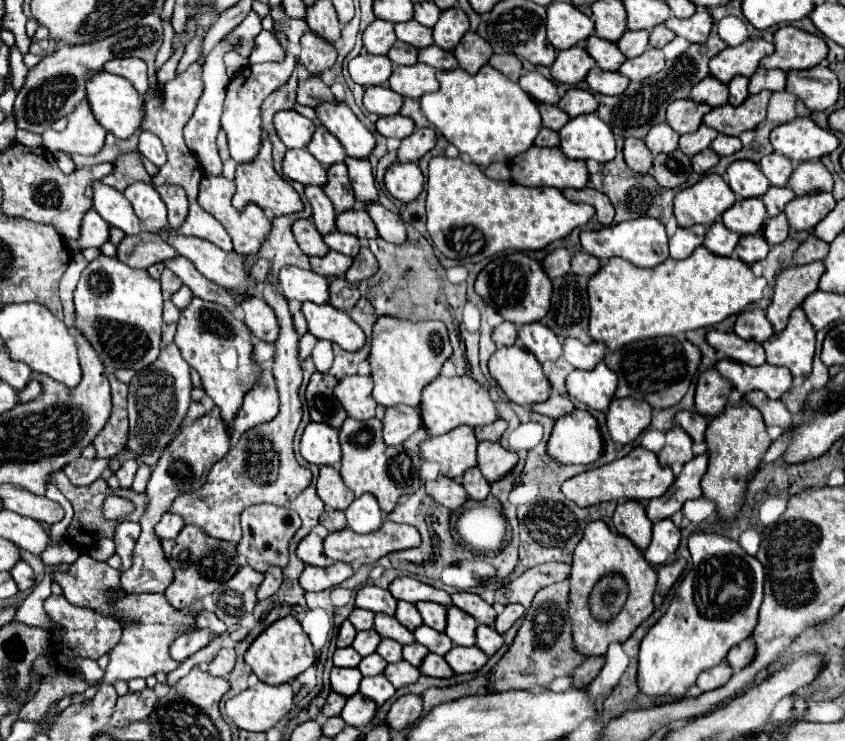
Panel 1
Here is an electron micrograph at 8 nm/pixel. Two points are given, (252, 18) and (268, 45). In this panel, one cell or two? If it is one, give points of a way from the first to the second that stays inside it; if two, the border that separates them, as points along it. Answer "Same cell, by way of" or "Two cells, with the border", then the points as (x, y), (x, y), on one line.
Two cells, with the border (248, 59), (250, 57), (250, 54), (252, 53), (252, 50), (254, 49), (255, 41), (258, 37), (258, 34), (260, 34), (260, 32), (263, 30)

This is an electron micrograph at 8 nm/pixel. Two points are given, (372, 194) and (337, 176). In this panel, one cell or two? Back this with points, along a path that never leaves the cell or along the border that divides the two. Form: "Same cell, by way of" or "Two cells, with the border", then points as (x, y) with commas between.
Two cells, with the border (344, 162), (346, 163), (347, 171), (350, 177), (350, 182), (352, 183), (352, 188), (356, 200), (359, 204)

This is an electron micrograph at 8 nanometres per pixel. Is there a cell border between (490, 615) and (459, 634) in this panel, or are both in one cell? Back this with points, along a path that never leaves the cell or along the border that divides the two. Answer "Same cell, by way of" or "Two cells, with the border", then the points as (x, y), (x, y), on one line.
Two cells, with the border (452, 605), (461, 608), (464, 612), (468, 612), (468, 614), (470, 616), (473, 616), (473, 619), (476, 619), (479, 623)

